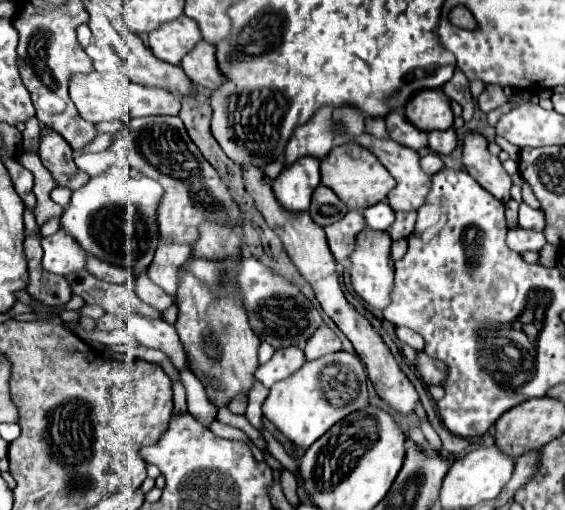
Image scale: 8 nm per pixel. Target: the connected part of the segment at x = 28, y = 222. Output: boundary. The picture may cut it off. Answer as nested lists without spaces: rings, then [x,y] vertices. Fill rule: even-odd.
[[[27,208],[23,214],[24,226],[25,226],[25,237],[31,234],[37,234],[40,231],[39,226],[36,224],[35,216],[31,211],[31,208]]]

